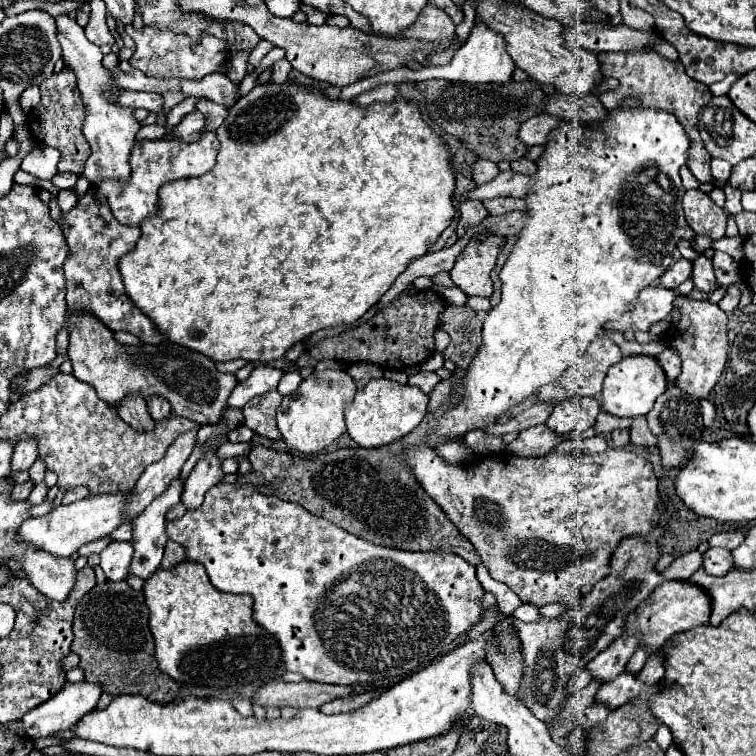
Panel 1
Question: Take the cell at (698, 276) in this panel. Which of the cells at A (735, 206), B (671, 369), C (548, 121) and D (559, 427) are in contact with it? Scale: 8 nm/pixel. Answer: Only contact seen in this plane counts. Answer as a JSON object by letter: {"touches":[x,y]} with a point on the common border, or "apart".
{"A":"apart","B":"apart","C":"apart","D":"apart"}

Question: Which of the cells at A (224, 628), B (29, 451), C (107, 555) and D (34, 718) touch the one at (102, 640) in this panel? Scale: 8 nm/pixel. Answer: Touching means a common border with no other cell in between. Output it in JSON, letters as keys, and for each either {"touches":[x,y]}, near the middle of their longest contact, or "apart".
{"A":{"touches":[154,643]},"B":"apart","C":{"touches":[115,581]},"D":{"touches":[99,685]}}

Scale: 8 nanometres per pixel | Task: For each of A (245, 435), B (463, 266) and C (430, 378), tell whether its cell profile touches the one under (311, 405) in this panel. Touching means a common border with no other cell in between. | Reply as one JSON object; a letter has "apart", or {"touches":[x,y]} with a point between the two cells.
{"A":"apart","B":"apart","C":"apart"}

